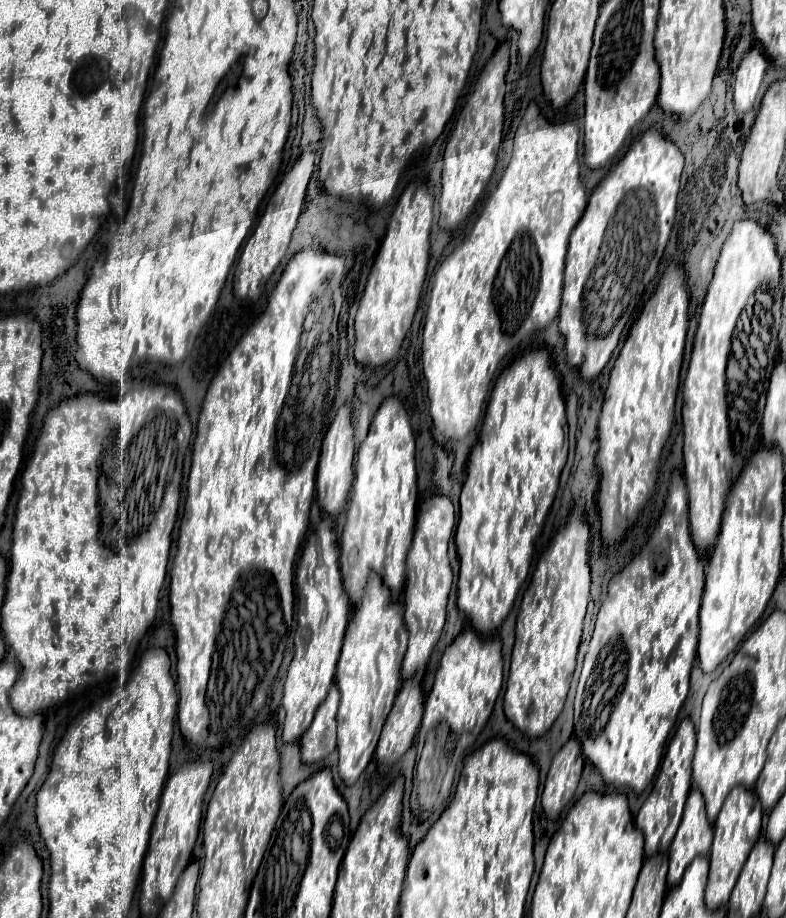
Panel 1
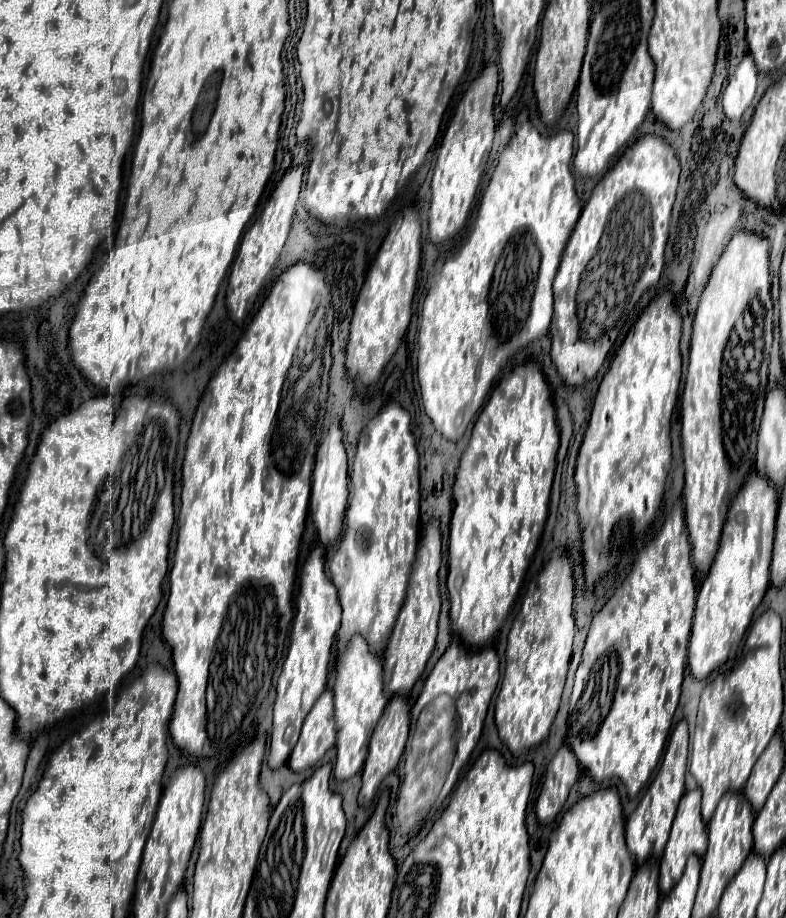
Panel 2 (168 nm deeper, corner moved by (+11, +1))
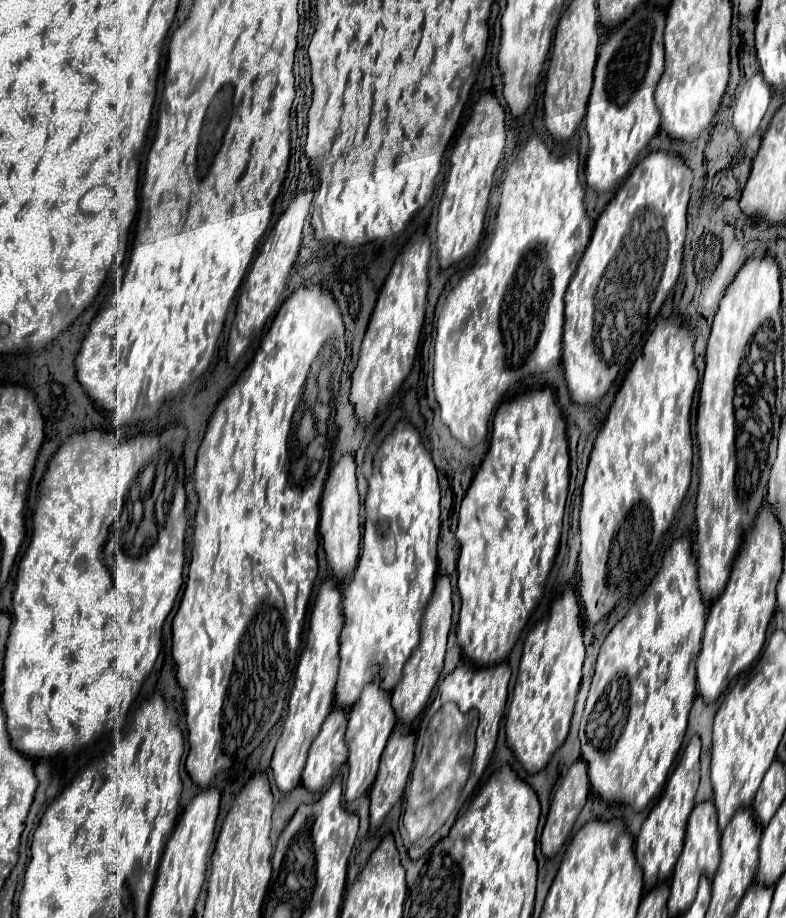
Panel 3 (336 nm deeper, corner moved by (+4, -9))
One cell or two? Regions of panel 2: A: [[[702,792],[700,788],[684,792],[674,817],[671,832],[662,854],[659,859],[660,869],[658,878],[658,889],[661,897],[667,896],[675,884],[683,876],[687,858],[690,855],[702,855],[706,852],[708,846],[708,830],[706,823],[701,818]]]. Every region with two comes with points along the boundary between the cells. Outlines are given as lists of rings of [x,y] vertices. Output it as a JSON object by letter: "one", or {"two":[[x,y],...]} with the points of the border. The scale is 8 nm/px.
{"A":"one"}

